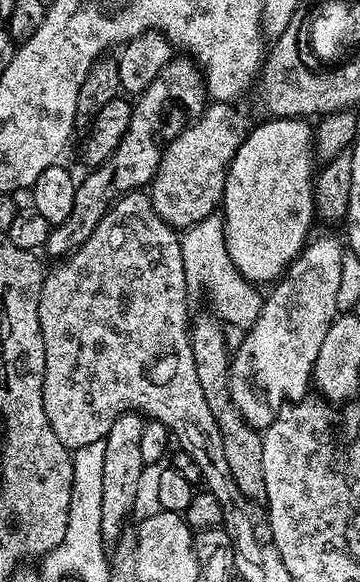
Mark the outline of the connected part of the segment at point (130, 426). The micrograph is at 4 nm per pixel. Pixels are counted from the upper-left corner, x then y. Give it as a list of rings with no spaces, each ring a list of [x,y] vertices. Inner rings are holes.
[[[127,412],[119,416],[105,436],[104,482],[101,485],[101,521],[100,532],[106,544],[118,541],[120,532],[128,525],[126,518],[130,509],[138,502],[138,489],[142,486],[144,463],[140,456],[140,436],[146,422],[138,412]]]

